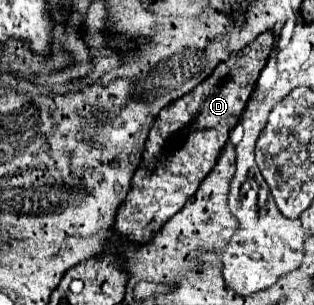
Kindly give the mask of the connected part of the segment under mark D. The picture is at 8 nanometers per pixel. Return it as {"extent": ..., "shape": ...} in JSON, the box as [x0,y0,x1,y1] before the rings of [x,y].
{"extent":[117,32,275,242],"shape":[[[271,32],[261,34],[255,42],[233,54],[229,62],[217,66],[201,86],[193,88],[189,94],[171,102],[157,114],[153,130],[149,132],[149,142],[145,144],[143,162],[135,172],[131,192],[117,212],[117,232],[135,242],[145,242],[197,192],[199,184],[215,168],[217,158],[229,140],[229,132],[237,126],[273,44],[275,38]]]}

